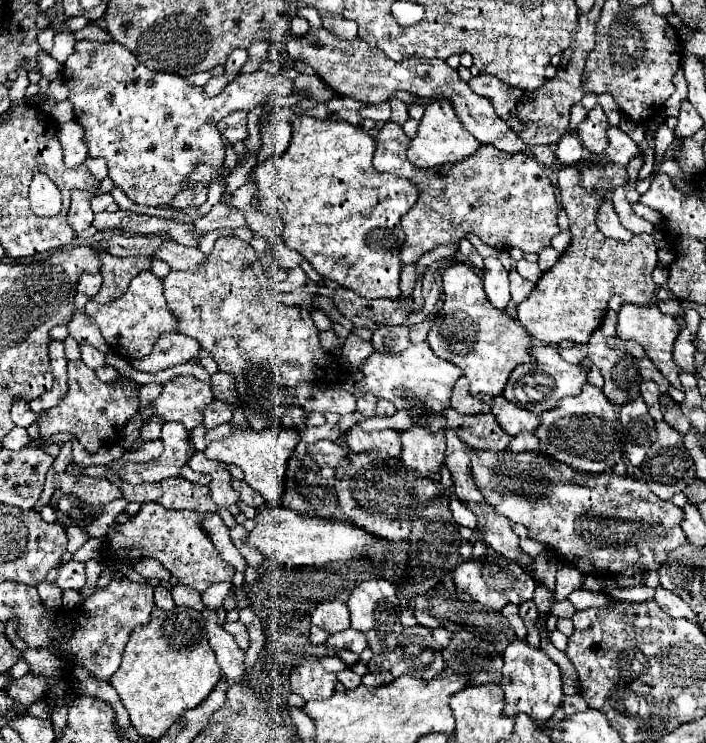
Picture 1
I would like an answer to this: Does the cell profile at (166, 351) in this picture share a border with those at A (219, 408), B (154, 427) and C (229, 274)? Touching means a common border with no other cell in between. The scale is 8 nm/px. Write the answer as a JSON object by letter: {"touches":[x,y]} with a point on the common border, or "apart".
{"A":"apart","B":"apart","C":{"touches":[191,337]}}

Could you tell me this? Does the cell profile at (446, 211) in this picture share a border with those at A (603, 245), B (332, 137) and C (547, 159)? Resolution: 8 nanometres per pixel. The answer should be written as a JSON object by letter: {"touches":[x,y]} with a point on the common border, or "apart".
{"A":{"touches":[557,197]},"B":{"touches":[388,171]},"C":{"touches":[540,162]}}

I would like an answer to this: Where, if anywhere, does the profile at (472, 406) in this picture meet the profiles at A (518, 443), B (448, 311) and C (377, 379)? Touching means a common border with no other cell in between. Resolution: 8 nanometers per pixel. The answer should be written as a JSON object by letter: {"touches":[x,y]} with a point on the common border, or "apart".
{"A":"apart","B":{"touches":[479,392]},"C":{"touches":[452,391]}}

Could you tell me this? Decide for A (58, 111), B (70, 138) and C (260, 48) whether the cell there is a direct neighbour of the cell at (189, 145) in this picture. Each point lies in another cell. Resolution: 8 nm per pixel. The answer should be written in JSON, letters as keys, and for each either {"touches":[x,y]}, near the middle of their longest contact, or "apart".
{"A":{"touches":[74,108]},"B":{"touches":[84,135]},"C":{"touches":[249,72]}}

